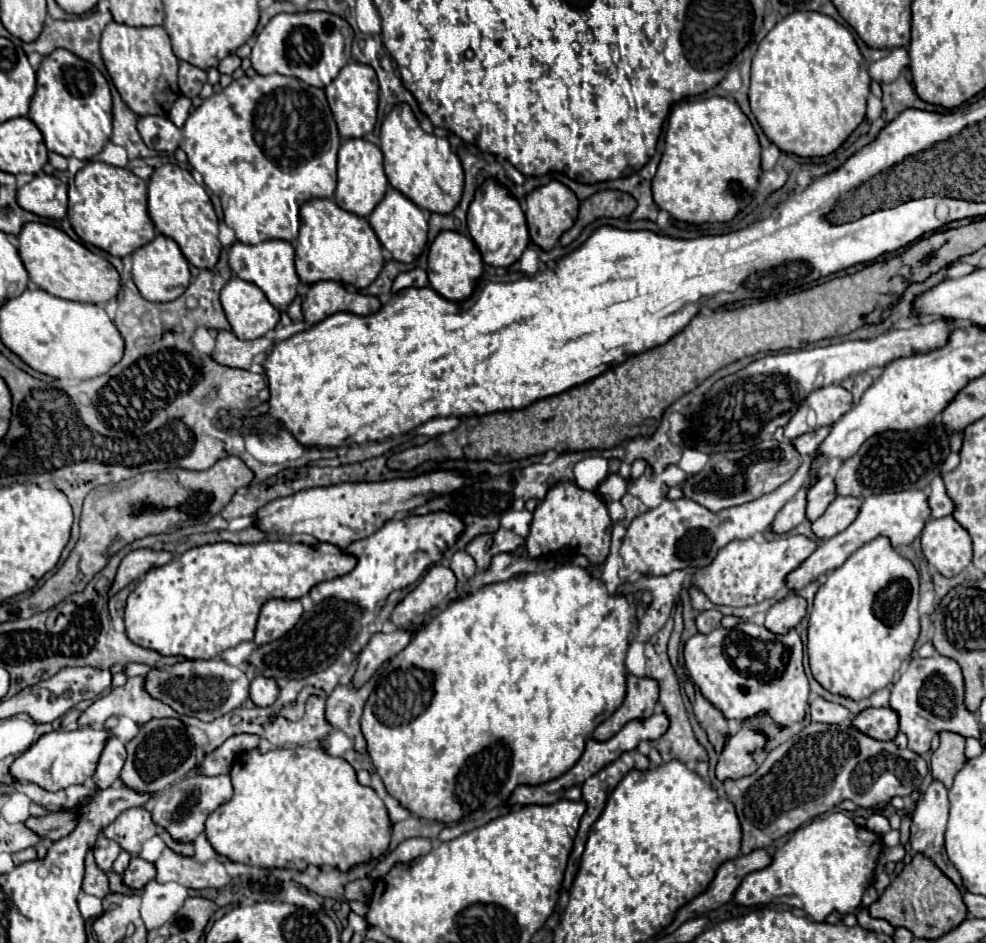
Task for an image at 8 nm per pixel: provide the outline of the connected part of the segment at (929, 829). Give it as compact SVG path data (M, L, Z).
M932 781L928 785L928 789L924 791L922 799L918 801L916 809L914 809L914 815L912 815L912 835L910 835L910 845L914 851L926 855L936 867L940 867L940 871L954 881L956 887L962 889L962 881L960 881L960 875L956 871L956 867L948 861L948 859L942 859L944 857L944 831L946 831L946 821L948 821L948 789L944 785L940 785L940 781Z

